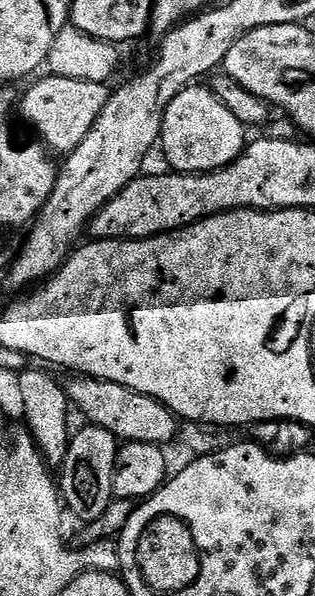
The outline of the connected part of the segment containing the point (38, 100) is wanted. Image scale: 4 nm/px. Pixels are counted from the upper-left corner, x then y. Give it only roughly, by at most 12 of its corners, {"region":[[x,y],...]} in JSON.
{"region":[[49,74],[20,116],[51,153],[84,142],[112,92]]}

